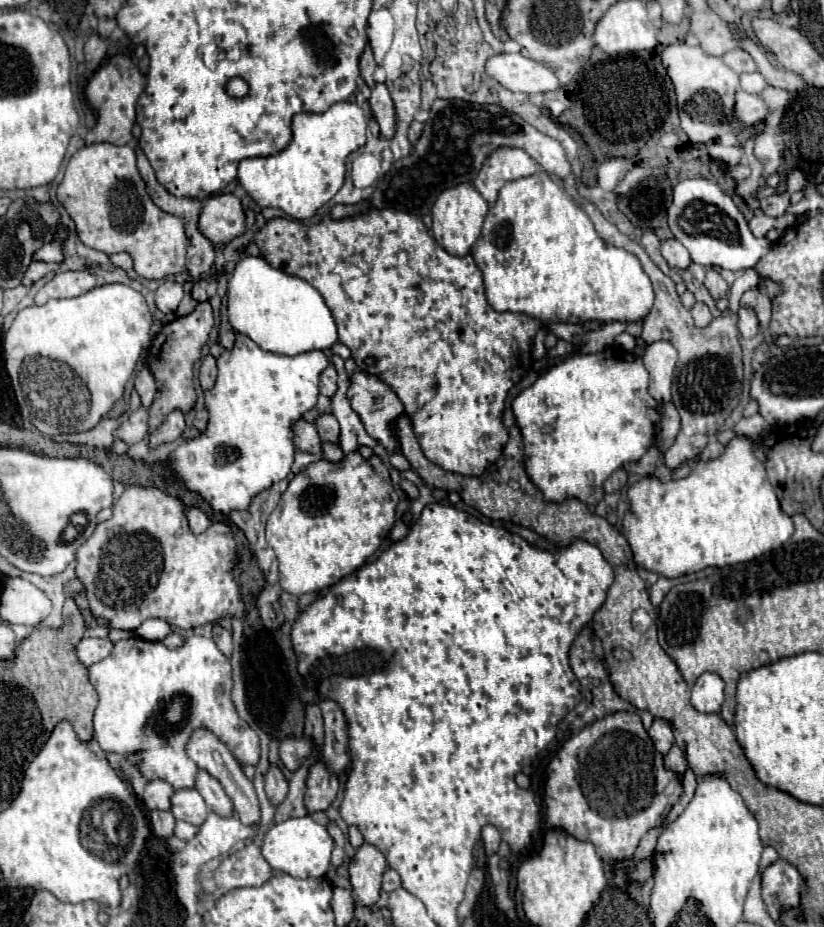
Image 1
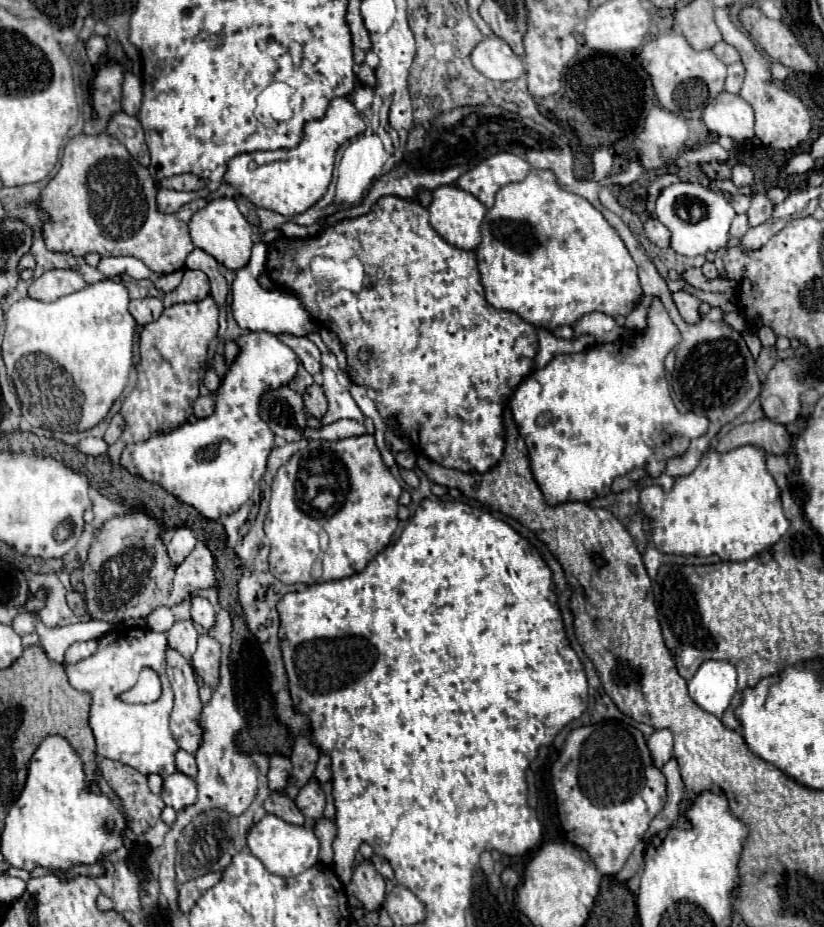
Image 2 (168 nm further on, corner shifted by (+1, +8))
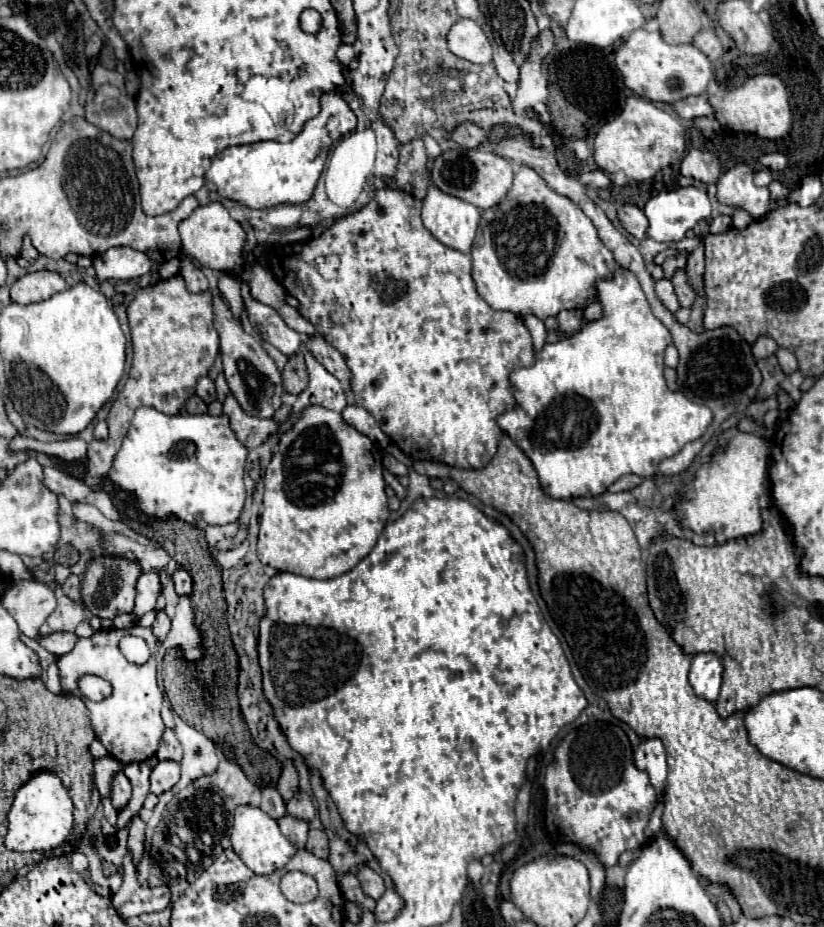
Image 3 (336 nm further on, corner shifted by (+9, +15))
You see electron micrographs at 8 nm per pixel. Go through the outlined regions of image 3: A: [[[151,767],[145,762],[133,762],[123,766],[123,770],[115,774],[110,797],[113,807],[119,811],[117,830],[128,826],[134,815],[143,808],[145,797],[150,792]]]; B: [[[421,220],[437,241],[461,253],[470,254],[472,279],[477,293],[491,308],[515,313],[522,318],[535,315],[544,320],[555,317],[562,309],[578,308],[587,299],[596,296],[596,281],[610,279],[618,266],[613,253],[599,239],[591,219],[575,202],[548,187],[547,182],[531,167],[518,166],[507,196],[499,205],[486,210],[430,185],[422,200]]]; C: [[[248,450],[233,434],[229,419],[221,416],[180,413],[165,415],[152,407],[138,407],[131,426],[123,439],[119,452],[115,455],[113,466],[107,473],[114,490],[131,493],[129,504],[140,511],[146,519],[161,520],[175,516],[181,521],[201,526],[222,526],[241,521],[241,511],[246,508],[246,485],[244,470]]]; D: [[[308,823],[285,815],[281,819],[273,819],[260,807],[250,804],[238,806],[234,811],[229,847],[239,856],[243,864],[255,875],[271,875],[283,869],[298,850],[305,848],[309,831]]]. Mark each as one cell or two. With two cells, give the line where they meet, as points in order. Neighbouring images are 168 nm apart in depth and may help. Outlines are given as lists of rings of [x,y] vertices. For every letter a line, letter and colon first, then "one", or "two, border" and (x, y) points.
A: two, border (122, 770), (131, 785), (131, 796), (123, 809), (119, 811)
B: two, border (482, 210), (472, 247), (469, 251), (470, 253)
C: one
D: two, border (278, 820), (277, 824), (280, 832), (294, 844), (297, 850)

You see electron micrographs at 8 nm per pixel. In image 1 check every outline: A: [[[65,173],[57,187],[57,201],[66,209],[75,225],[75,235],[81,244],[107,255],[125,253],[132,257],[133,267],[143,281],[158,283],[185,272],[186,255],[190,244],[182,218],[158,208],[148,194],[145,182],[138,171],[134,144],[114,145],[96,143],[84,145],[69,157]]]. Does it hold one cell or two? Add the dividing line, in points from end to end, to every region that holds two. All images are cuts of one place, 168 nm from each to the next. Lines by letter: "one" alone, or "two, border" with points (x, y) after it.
A: one

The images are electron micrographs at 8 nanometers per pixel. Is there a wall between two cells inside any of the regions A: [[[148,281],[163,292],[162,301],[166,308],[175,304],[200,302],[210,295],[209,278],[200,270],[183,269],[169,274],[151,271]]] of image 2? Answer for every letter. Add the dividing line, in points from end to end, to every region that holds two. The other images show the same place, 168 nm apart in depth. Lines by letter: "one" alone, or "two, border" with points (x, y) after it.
A: two, border (183, 270), (179, 283), (171, 291), (164, 294)

